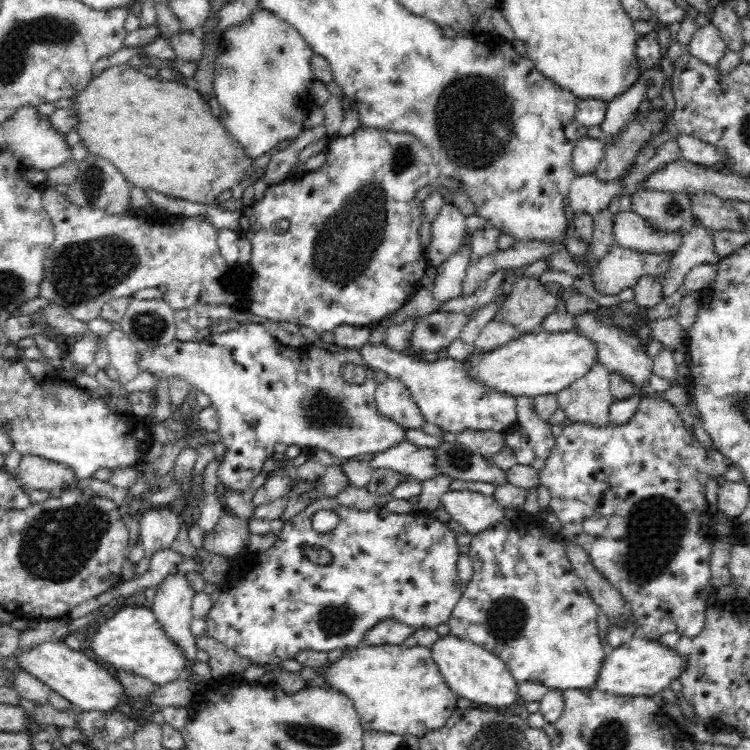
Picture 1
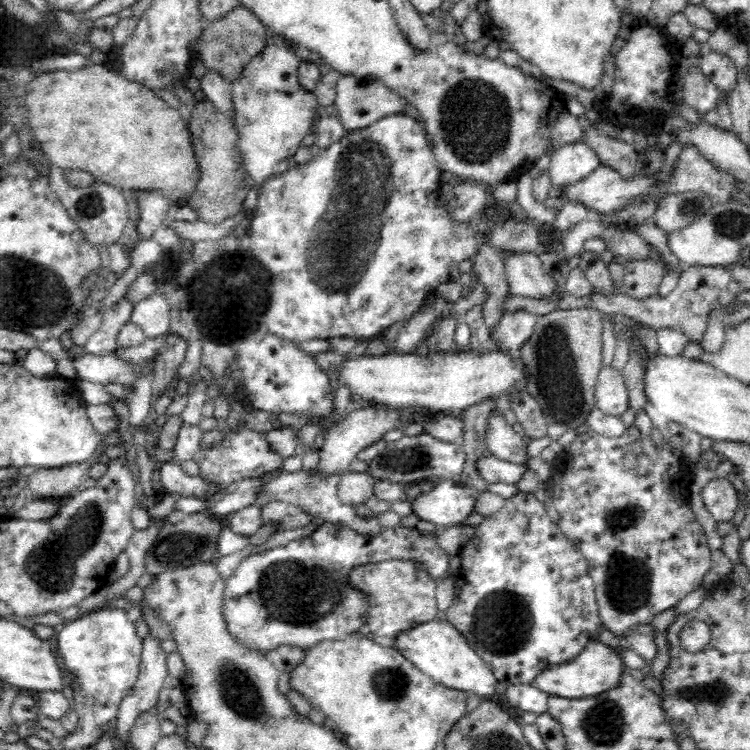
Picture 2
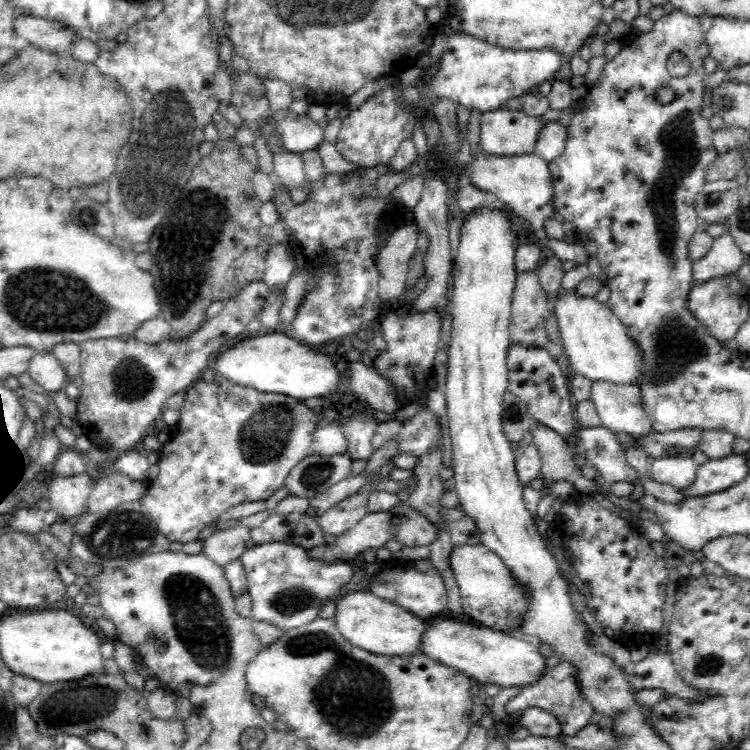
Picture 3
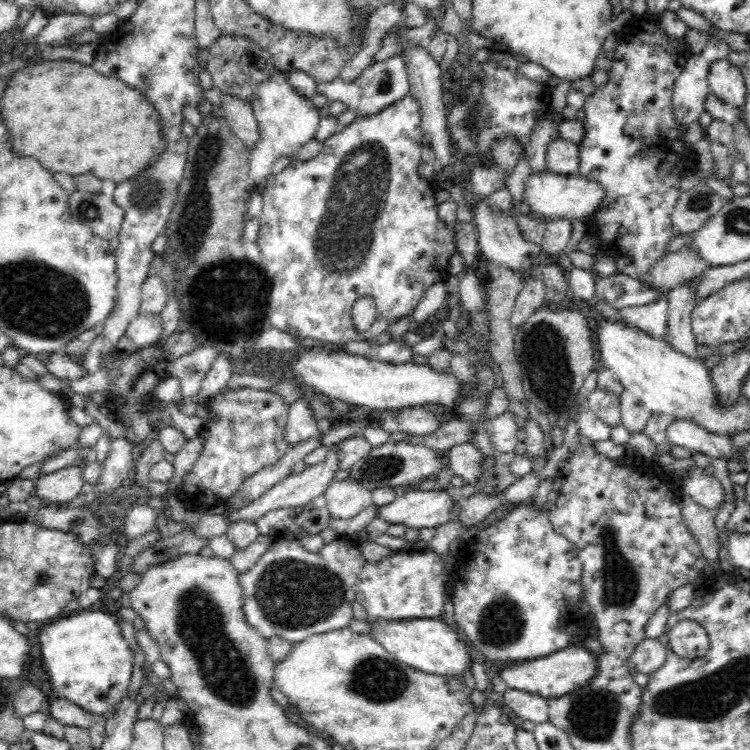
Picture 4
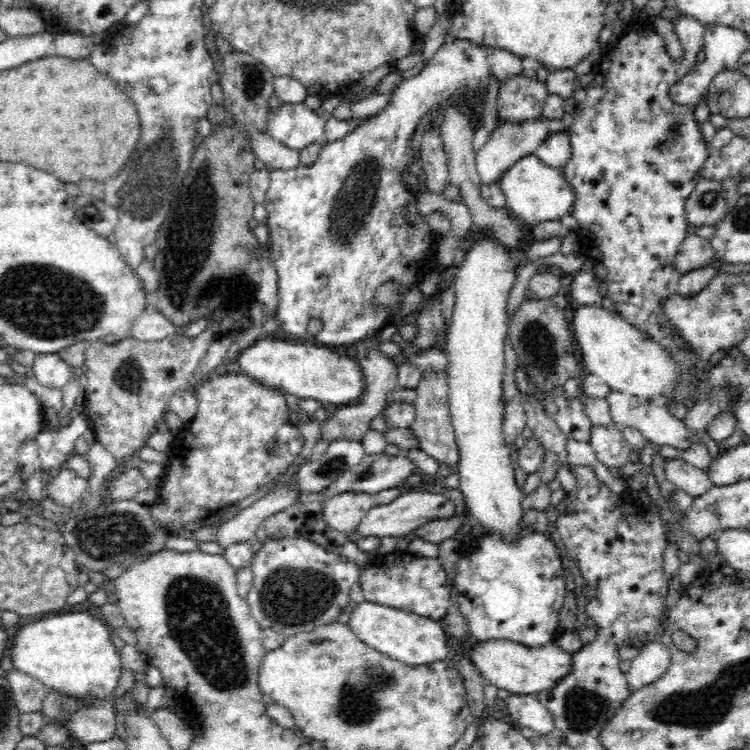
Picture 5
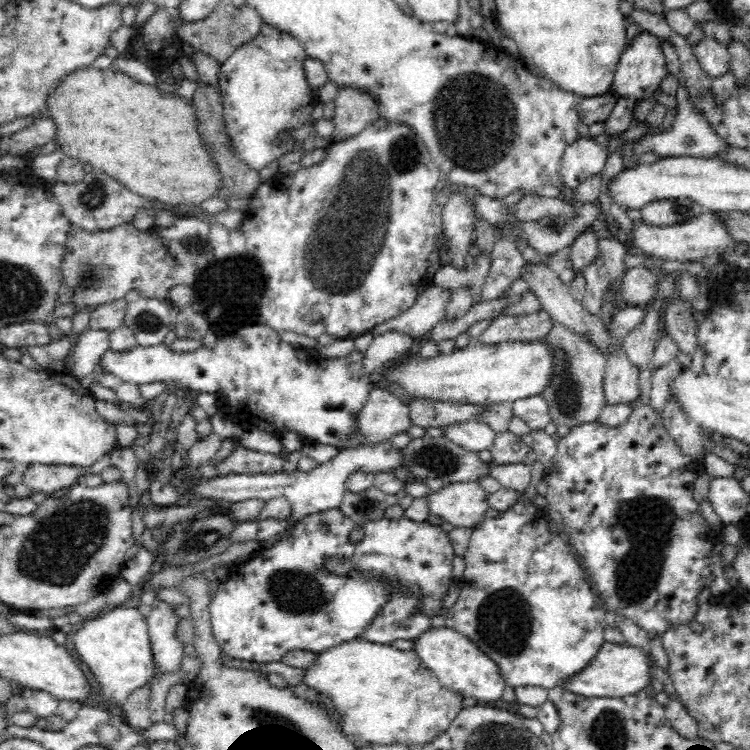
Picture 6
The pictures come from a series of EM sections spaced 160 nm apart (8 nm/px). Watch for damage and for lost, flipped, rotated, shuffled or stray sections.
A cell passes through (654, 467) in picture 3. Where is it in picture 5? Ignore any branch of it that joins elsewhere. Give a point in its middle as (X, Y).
(686, 478)

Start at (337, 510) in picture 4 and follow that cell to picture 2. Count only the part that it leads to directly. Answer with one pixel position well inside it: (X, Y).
(354, 488)

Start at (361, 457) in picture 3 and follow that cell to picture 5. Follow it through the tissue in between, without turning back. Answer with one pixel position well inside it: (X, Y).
(351, 423)

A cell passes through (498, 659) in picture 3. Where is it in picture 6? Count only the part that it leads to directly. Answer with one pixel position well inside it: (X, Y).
(618, 671)

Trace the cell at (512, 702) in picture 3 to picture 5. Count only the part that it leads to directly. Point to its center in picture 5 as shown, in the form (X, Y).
(618, 541)

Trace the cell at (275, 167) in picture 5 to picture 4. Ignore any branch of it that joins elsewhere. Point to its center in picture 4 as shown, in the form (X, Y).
(238, 114)

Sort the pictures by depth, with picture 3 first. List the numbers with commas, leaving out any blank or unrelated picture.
3, 5, 4, 2, 6, 1

